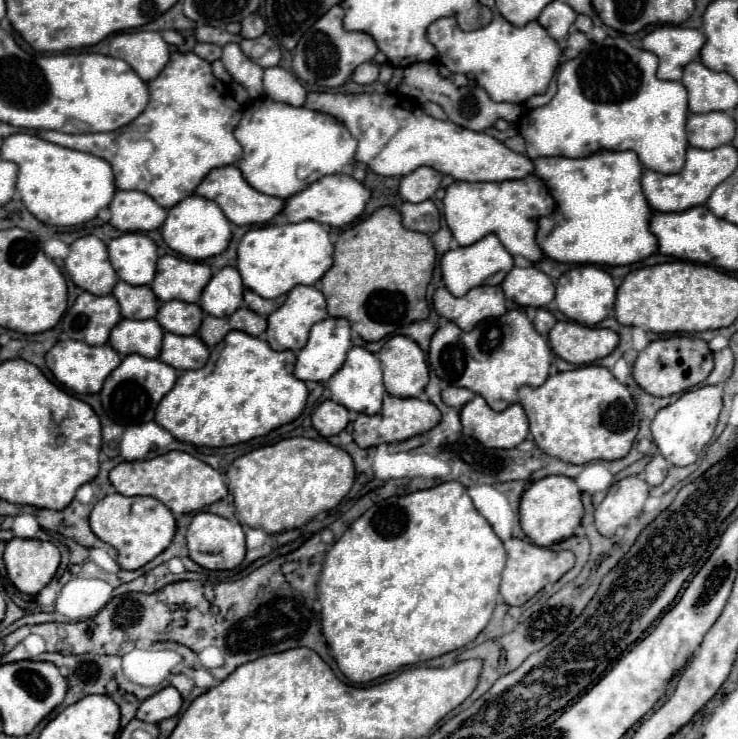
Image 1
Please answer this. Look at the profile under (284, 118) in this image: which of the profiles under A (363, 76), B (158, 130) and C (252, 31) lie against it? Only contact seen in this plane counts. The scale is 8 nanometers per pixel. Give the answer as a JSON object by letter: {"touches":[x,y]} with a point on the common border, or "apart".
{"A":"apart","B":{"touches":[236,137]},"C":"apart"}

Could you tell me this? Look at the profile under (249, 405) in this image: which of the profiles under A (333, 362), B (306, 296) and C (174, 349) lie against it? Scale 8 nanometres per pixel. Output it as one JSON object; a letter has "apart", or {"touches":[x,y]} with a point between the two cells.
{"A":{"touches":[293,370]},"B":{"touches":[277,350]},"C":{"touches":[200,367]}}

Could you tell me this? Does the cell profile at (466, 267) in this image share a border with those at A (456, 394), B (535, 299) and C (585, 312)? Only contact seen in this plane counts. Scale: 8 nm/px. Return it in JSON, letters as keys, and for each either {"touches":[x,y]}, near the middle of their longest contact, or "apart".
{"A":"apart","B":{"touches":[506,275]},"C":"apart"}

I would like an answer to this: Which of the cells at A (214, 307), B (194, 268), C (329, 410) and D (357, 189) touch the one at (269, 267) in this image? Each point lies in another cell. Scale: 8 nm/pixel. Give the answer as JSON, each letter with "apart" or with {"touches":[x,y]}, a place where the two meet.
{"A":{"touches":[240,276]},"B":"apart","C":"apart","D":{"touches":[307,220]}}

